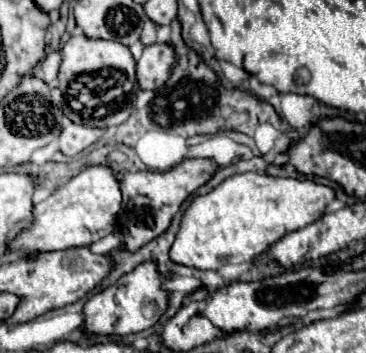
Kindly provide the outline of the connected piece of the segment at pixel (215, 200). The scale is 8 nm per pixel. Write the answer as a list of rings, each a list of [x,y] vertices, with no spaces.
[[[238,173],[224,179],[218,187],[214,187],[206,195],[196,195],[188,209],[182,215],[180,229],[176,239],[168,251],[170,261],[186,267],[196,267],[200,271],[220,269],[226,263],[250,263],[254,257],[264,253],[274,241],[284,237],[290,231],[298,231],[310,223],[314,223],[322,209],[334,201],[334,191],[326,185],[318,185],[310,179],[286,179],[286,177],[270,177],[258,173]]]

